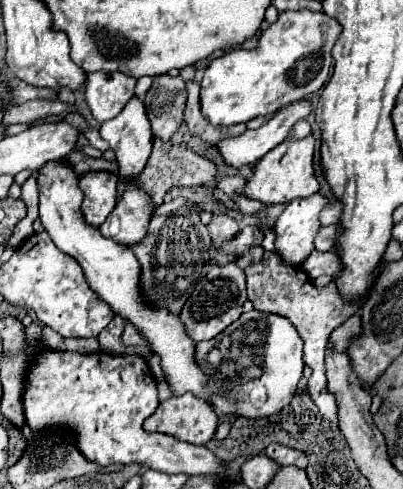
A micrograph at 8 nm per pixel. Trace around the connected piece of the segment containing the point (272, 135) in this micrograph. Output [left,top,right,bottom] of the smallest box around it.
[218,100,312,168]

